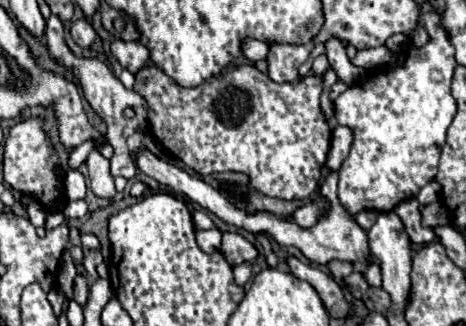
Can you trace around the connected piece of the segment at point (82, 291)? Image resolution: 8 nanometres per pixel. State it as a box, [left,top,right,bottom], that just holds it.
[73,276,89,308]

